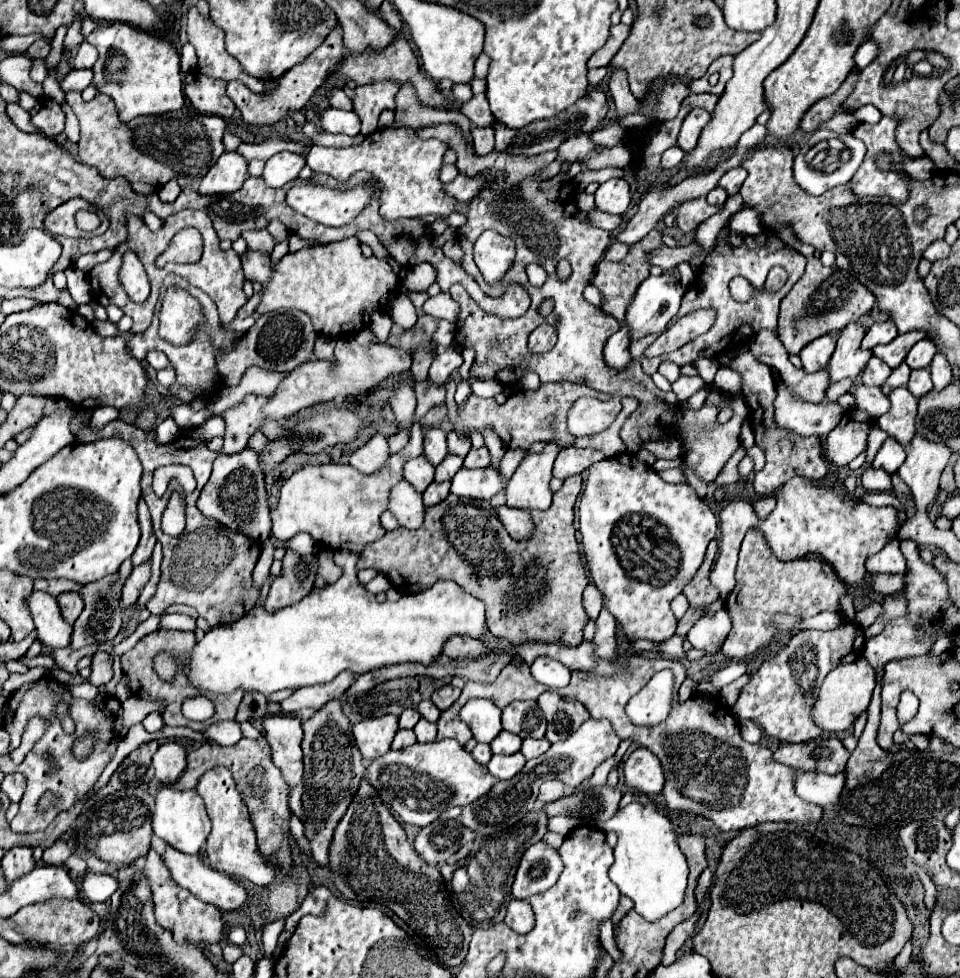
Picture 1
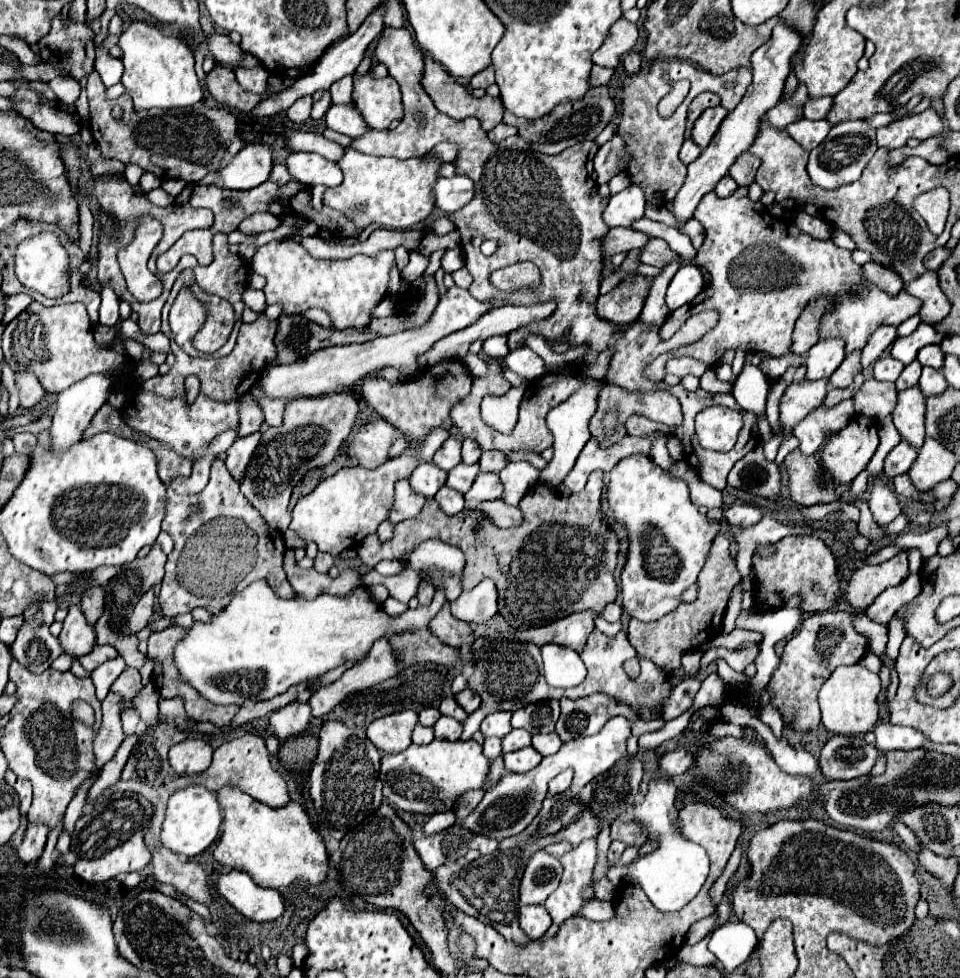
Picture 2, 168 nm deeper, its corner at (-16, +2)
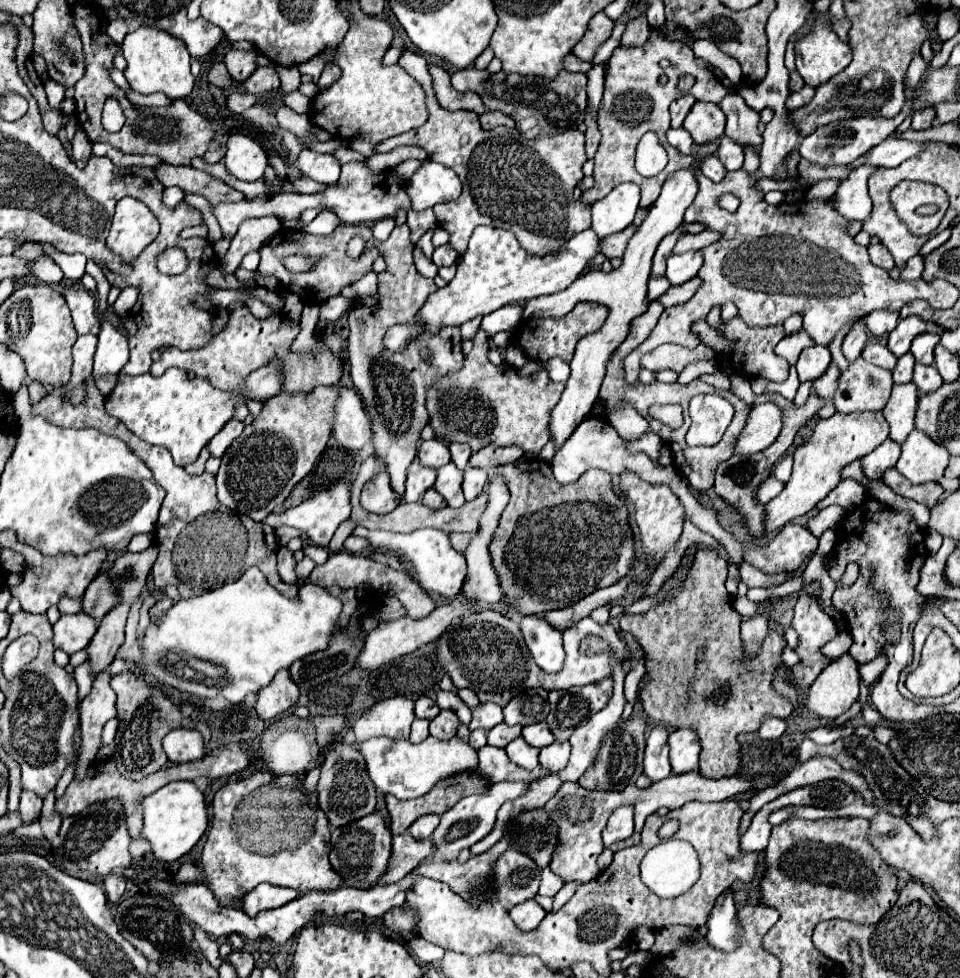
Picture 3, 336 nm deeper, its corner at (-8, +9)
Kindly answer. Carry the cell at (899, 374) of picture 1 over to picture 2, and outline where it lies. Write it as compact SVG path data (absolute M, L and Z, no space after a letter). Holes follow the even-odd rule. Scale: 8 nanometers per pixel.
M914 360L912 364L908 364L908 366L904 368L904 372L900 374L900 378L896 380L896 388L898 388L898 390L906 390L906 388L910 388L910 386L916 386L918 380L920 380L920 372L922 372L922 366L920 366L918 360Z

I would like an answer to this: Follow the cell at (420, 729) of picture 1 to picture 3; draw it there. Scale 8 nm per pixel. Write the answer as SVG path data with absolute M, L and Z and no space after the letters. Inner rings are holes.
M440 711L440 715L430 721L430 735L440 741L452 739L456 735L458 725L460 725L460 721L454 715L454 711Z

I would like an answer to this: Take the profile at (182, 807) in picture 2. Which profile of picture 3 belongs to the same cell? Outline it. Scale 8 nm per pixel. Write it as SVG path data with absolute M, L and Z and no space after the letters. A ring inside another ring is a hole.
M174 781L142 799L142 837L150 843L152 855L160 861L176 861L186 855L208 827L208 813L202 791L192 781Z

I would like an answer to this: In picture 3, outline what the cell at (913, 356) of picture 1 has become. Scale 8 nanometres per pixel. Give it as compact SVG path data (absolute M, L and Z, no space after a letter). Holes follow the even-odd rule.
M922 333L912 341L912 349L910 351L912 351L912 355L916 357L918 363L932 365L934 363L934 347L938 345L938 341L940 341L940 335Z

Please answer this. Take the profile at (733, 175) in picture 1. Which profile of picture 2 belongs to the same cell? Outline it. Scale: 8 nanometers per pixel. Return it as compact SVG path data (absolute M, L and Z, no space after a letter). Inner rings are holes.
M744 152L736 160L736 164L732 166L730 176L736 180L738 186L750 186L754 182L754 176L756 176L756 170L758 168L760 168L760 158L756 158L750 152Z

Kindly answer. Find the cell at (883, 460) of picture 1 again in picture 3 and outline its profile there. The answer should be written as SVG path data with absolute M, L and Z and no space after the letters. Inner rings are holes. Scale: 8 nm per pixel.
M886 439L876 451L864 455L864 459L860 459L860 465L866 477L880 479L884 471L892 469L898 463L898 457L900 457L900 445L894 443L892 439Z

